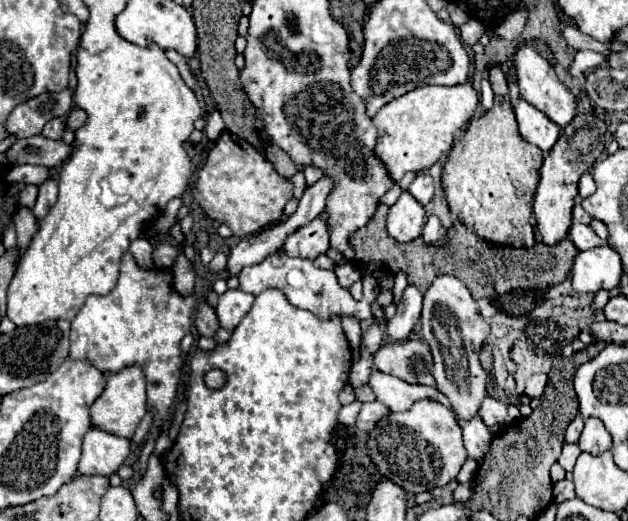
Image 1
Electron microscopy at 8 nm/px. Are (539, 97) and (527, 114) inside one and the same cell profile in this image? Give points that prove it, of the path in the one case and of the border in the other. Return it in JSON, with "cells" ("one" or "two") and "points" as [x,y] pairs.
{"cells":"two","points":[[521,98],[524,98],[528,103],[546,113],[556,125],[562,128]]}

